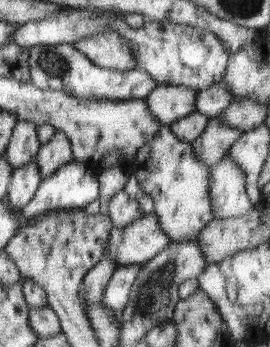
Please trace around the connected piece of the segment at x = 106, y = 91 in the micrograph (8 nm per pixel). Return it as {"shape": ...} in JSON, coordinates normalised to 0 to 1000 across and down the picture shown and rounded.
{"shape":[[[267,127],[137,130],[104,138],[111,236],[167,259],[241,262],[281,280],[444,291],[537,285],[585,236],[537,205],[507,196],[448,205],[359,190]]]}

